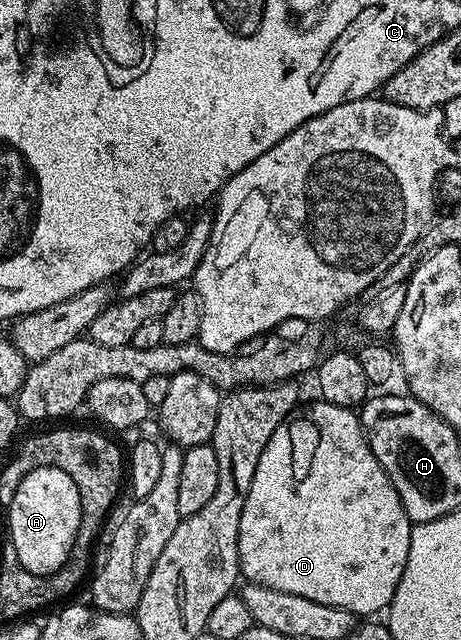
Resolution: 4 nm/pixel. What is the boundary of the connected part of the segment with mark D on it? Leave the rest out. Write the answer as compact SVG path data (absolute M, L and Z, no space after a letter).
M315 400L309 406L301 405L289 414L288 419L270 436L270 444L262 452L258 460L258 469L254 472L254 480L250 480L250 492L246 496L246 508L242 508L240 535L238 536L238 556L240 572L248 582L257 582L260 586L274 588L278 592L294 592L294 596L306 596L306 600L318 600L318 604L337 606L354 616L376 616L387 611L392 602L394 592L398 588L398 580L402 580L402 572L406 568L406 556L410 556L410 536L414 523L406 516L406 508L402 508L402 500L382 464L378 464L378 456L374 456L364 436L364 428L355 409L346 406L335 406L323 400Z

